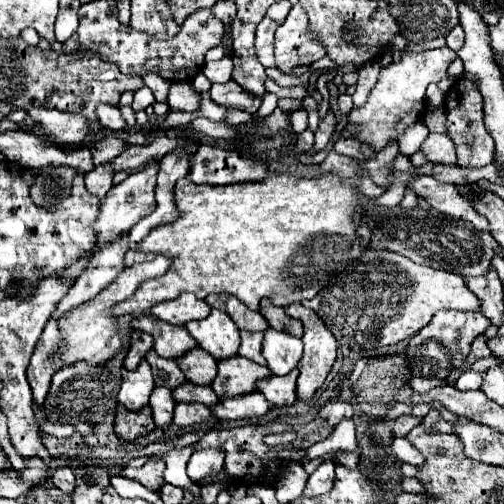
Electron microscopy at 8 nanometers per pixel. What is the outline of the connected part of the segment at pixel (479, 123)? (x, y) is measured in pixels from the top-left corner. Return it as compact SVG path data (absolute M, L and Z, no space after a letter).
M462 73L456 77L452 89L444 101L446 107L446 135L454 141L458 153L460 167L484 167L494 161L494 139L488 135L484 127L484 99L480 99L480 91L476 89L476 79L472 75Z

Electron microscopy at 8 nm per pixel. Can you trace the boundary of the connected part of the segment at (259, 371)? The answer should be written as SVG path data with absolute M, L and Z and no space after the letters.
M240 355L232 359L218 361L218 375L212 381L212 389L220 399L240 397L256 391L256 383L264 377L270 377L272 371Z

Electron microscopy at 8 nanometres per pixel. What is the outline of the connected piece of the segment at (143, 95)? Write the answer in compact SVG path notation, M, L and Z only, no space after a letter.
M144 85L140 87L136 93L134 93L134 103L132 103L132 109L134 111L140 111L140 109L146 109L148 105L152 105L156 99L154 99L154 93Z

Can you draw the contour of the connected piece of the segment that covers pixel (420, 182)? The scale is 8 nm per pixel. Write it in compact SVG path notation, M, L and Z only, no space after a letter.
M422 175L422 177L414 177L406 183L408 189L416 191L418 197L426 199L436 211L442 211L454 219L464 219L468 223L472 223L476 229L480 231L490 231L488 221L482 219L480 213L474 211L474 207L468 201L458 201L458 191L456 185L448 185L438 181L432 175Z

